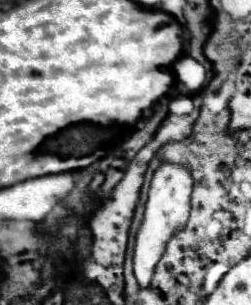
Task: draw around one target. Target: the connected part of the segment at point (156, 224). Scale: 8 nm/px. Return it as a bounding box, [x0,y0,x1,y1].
[134,163,192,287]

